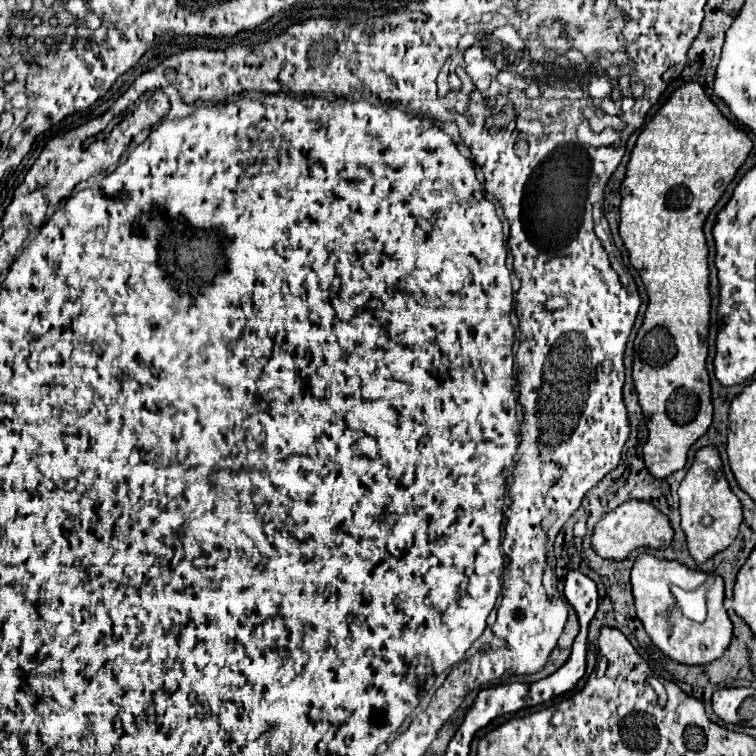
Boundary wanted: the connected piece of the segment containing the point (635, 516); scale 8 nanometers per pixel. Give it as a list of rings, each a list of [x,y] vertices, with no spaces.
[[[630,500],[616,510],[602,516],[602,520],[594,526],[592,534],[592,548],[598,556],[608,560],[626,560],[628,554],[632,554],[638,548],[668,548],[672,542],[674,530],[670,526],[668,516],[664,516],[660,510],[656,510],[648,502]]]

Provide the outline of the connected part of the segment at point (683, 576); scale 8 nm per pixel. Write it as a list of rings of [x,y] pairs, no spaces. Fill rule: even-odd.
[[[642,554],[636,558],[632,566],[632,594],[636,600],[636,614],[642,620],[652,644],[670,660],[690,666],[702,666],[718,660],[732,642],[732,622],[724,608],[724,580],[720,576],[710,576],[704,572],[696,572],[686,568],[680,562],[660,560],[650,554]],[[710,584],[708,592],[708,616],[706,620],[694,622],[688,620],[676,608],[676,598],[672,594],[672,586],[680,586],[684,590],[696,590],[698,586]]]

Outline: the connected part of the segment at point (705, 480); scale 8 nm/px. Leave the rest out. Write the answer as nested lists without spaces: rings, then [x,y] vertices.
[[[706,446],[696,452],[688,474],[680,482],[678,496],[680,496],[682,530],[686,534],[690,556],[698,564],[726,550],[734,542],[738,528],[742,524],[742,504],[728,486],[728,480],[722,470],[720,454],[714,446]]]

